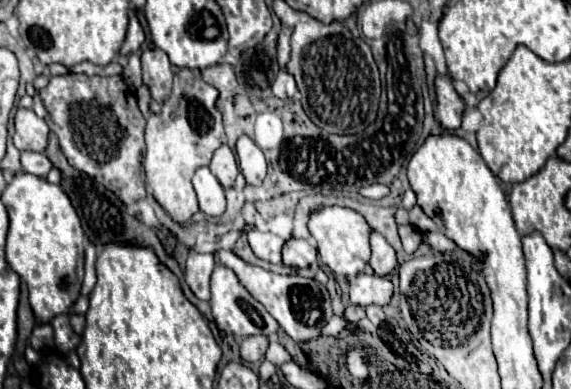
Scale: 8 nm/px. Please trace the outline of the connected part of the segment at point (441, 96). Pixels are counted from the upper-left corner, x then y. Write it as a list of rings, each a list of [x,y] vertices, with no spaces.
[[[449,75],[435,77],[435,119],[445,131],[455,131],[461,127],[461,117],[465,111],[465,101],[455,91],[453,79]]]

